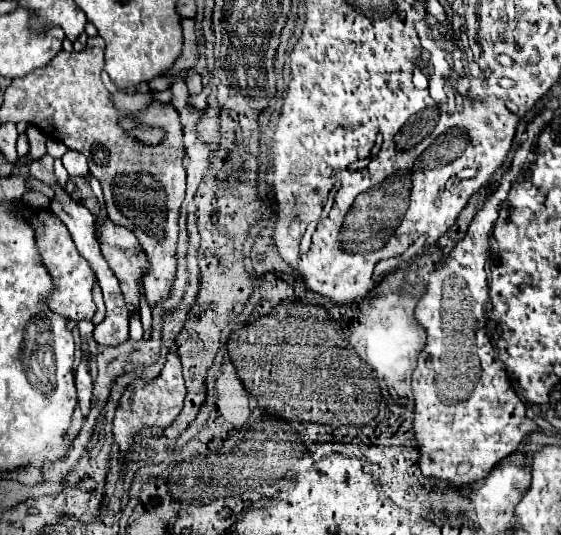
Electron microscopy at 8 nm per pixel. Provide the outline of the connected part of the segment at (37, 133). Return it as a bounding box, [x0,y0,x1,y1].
[17,125,47,165]

